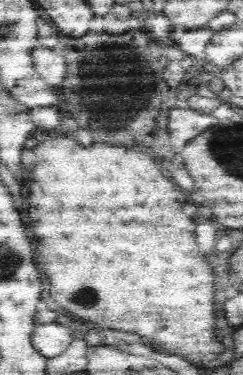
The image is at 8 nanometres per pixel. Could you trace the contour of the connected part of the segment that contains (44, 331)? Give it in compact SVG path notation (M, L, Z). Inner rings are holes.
M53 321L35 326L32 333L32 344L42 357L50 359L68 349L74 336L73 330L67 324Z

